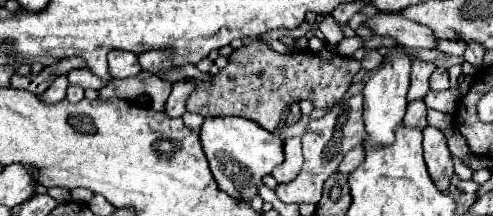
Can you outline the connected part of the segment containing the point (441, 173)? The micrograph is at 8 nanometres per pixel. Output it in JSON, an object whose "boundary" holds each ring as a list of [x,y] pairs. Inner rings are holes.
{"boundary":[[[427,126],[423,130],[423,150],[425,150],[425,162],[431,174],[433,184],[437,186],[437,190],[445,192],[451,184],[453,178],[453,160],[451,160],[451,152],[447,148],[447,140],[443,136],[441,130]]]}

